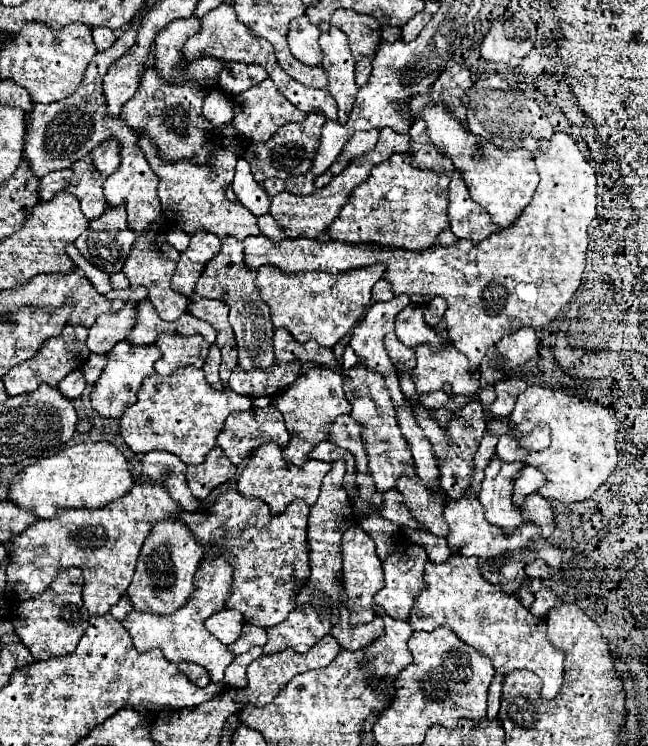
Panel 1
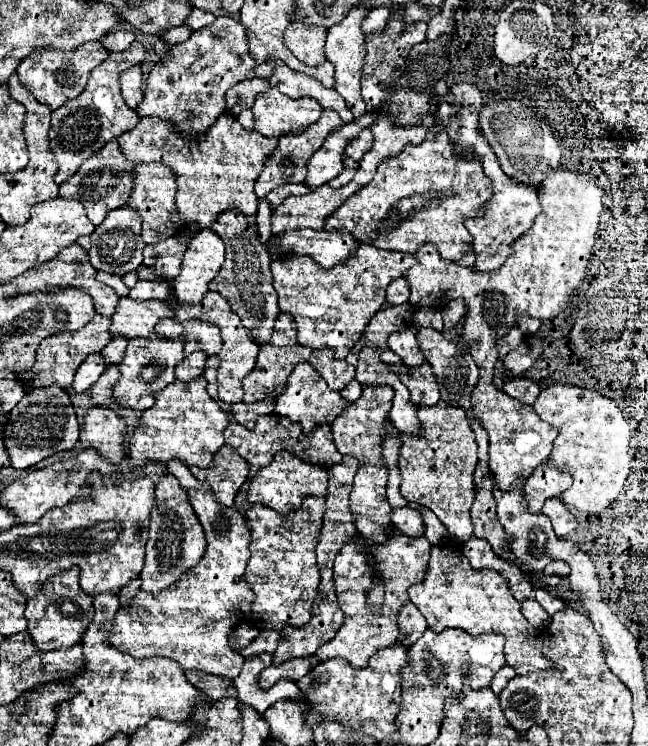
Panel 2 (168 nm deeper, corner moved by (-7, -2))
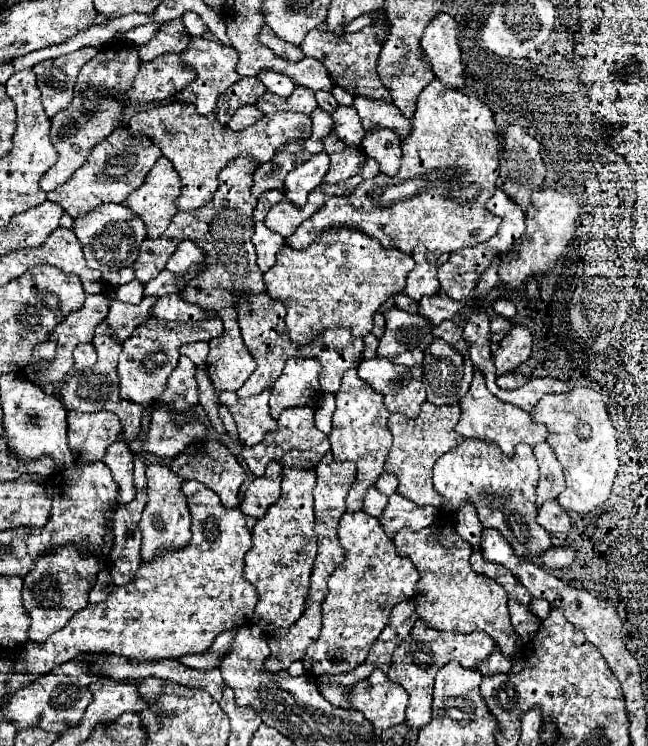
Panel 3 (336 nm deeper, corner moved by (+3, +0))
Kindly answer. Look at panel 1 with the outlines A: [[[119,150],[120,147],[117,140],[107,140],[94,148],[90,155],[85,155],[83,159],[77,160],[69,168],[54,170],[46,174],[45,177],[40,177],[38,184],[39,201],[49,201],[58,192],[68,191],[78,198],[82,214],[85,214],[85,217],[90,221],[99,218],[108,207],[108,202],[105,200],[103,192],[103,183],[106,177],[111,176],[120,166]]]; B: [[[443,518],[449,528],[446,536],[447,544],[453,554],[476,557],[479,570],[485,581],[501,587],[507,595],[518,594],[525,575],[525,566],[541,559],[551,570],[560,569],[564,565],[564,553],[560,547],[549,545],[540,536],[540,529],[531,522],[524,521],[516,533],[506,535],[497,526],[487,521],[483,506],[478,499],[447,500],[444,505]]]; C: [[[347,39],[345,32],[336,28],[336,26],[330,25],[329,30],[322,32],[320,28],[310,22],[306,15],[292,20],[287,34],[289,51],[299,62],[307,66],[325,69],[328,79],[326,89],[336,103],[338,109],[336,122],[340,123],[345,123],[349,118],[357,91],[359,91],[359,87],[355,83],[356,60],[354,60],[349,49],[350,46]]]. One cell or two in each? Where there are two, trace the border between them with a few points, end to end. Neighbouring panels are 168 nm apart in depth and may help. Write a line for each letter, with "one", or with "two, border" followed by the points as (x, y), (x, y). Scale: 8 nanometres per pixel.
A: two, border (90, 154), (92, 165), (105, 177)
B: one
C: two, border (322, 32), (318, 38), (321, 50), (321, 67)

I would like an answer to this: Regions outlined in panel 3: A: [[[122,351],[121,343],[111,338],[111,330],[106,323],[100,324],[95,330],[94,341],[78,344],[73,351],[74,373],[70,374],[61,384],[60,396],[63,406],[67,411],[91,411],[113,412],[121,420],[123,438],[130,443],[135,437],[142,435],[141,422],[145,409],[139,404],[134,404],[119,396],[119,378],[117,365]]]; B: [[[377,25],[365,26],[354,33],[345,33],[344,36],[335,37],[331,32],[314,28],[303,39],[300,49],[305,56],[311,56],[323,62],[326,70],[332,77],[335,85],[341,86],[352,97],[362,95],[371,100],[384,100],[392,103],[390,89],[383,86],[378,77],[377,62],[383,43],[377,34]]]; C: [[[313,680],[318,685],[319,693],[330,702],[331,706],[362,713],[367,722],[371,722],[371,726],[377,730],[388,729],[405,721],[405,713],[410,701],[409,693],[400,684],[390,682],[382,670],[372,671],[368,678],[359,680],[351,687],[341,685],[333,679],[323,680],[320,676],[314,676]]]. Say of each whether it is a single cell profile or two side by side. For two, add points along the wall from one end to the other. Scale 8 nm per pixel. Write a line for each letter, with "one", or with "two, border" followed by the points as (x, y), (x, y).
A: two, border (91, 342), (96, 353), (96, 361), (88, 369), (74, 372)
B: one
C: one

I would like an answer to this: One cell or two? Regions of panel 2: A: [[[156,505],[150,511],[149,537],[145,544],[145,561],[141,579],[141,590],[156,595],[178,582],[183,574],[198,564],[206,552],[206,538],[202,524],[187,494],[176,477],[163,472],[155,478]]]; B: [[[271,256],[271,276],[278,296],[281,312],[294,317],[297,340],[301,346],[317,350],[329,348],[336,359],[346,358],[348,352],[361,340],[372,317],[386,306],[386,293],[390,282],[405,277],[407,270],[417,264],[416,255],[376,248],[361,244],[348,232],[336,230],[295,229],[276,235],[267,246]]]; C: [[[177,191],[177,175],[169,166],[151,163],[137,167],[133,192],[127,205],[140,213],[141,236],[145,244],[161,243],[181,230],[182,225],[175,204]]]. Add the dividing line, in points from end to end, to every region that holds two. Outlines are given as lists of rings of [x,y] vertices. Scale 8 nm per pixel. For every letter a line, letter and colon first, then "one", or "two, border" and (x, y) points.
A: one
B: two, border (359, 243), (345, 259), (333, 267), (322, 267), (309, 255), (298, 255), (273, 261)
C: one

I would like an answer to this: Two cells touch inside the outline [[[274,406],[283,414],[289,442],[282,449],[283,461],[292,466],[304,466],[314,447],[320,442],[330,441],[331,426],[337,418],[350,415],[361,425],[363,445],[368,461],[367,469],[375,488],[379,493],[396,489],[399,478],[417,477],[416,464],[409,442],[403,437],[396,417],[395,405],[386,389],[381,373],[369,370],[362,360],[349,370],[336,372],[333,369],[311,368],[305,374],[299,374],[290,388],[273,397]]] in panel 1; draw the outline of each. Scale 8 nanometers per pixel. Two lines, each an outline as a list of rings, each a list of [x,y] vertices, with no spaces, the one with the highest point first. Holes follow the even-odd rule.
[[[356,359],[356,364],[342,372],[345,398],[351,405],[350,416],[361,425],[363,445],[368,461],[367,469],[375,488],[379,493],[396,489],[399,478],[417,477],[416,464],[412,456],[409,442],[403,437],[396,417],[395,405],[386,389],[381,373],[369,370],[362,360]]]
[[[316,367],[299,374],[286,392],[273,397],[273,403],[283,414],[290,437],[287,446],[282,449],[283,461],[292,466],[304,466],[316,445],[330,441],[331,426],[337,418],[350,415],[352,408],[345,398],[342,372]]]

